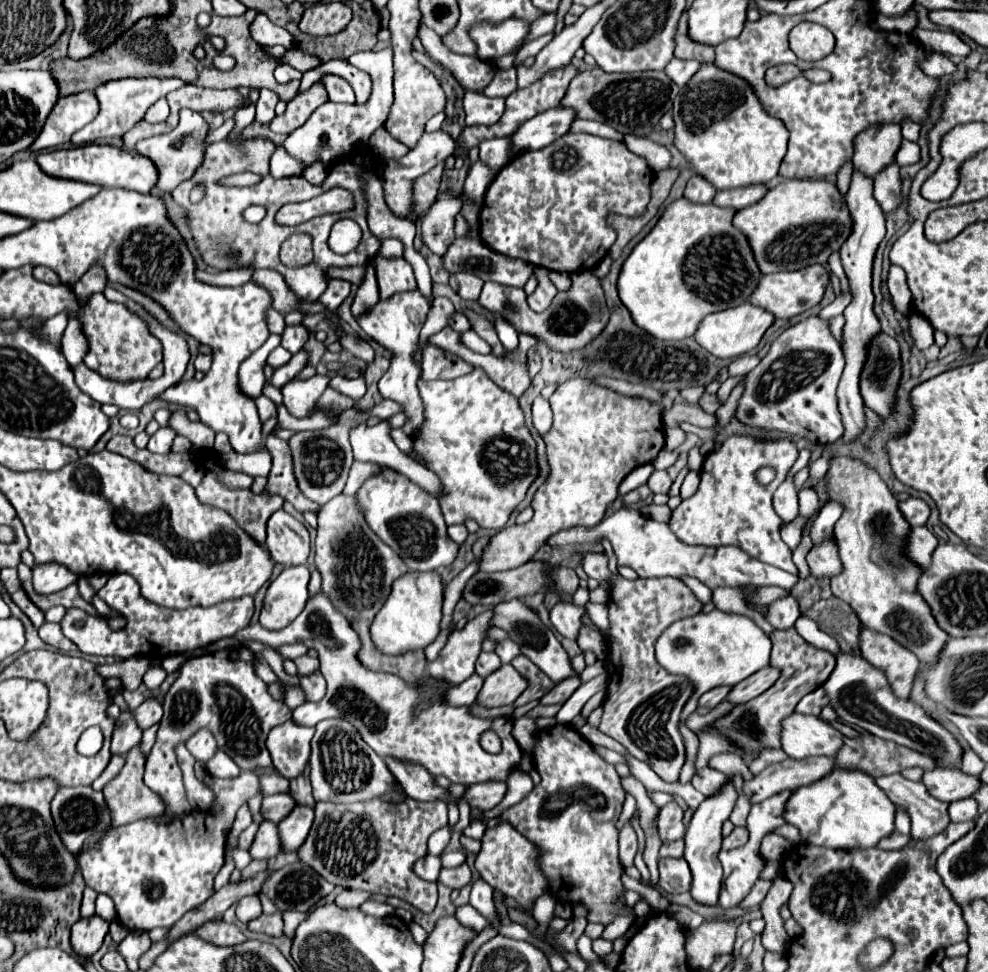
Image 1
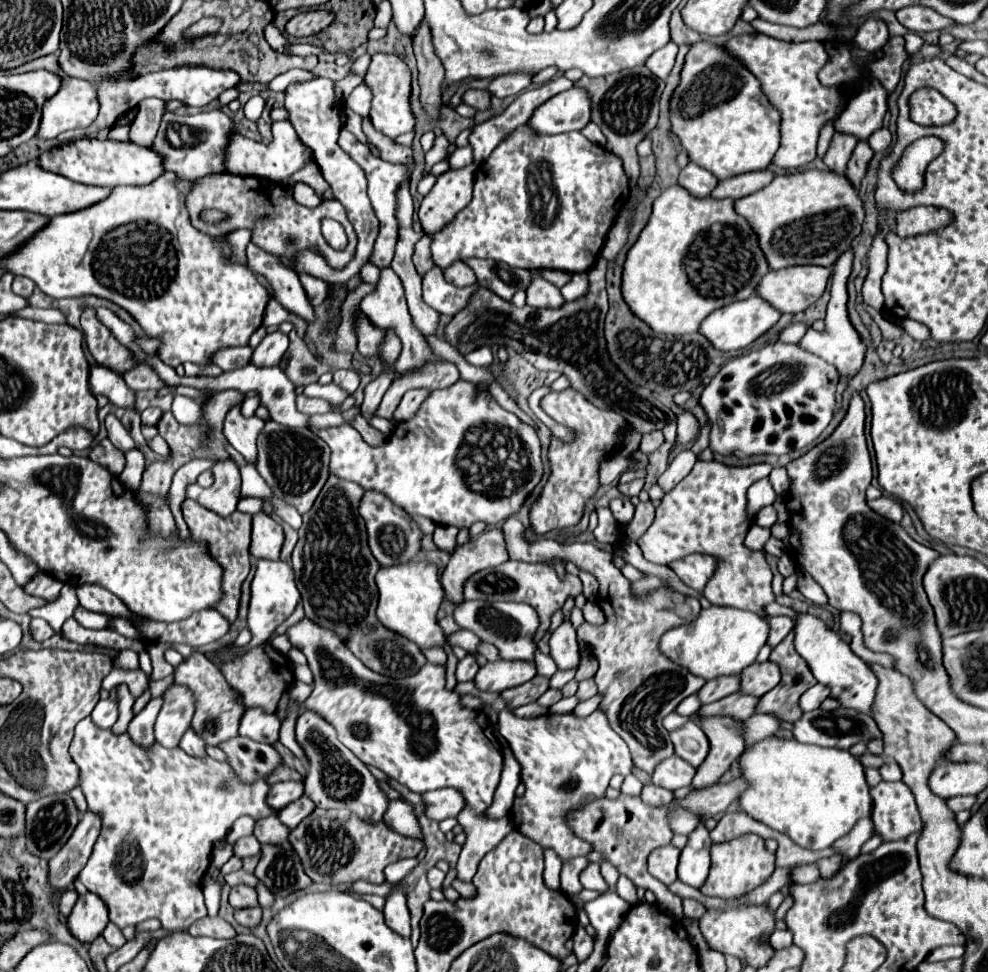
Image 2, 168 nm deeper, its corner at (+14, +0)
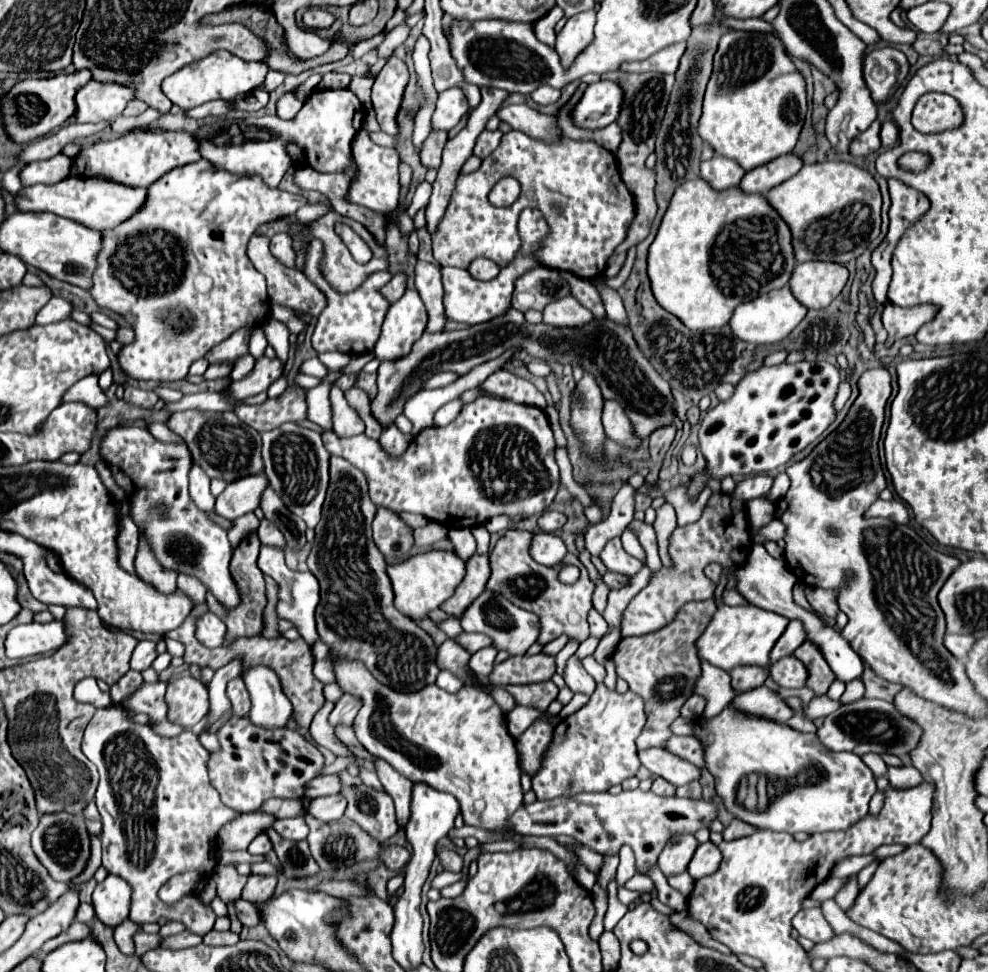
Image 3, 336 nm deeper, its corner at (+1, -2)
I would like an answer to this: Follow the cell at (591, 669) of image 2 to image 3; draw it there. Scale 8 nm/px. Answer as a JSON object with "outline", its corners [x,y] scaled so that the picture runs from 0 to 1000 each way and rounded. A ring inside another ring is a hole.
{"outline":[[[626,646],[619,648],[619,650],[615,650],[615,654],[609,654],[609,658],[607,658],[607,663],[605,663],[603,671],[601,671],[603,681],[611,683],[611,681],[621,673],[621,669],[623,669],[628,656],[630,656],[630,654],[628,654],[628,648],[626,648]]]}

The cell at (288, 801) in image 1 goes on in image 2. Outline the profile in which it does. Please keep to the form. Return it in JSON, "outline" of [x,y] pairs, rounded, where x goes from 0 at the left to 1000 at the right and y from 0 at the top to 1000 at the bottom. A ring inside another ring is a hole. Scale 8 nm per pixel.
{"outline":[[[282,805],[282,807],[274,809],[270,827],[272,827],[272,831],[278,831],[278,835],[282,835],[284,831],[288,831],[293,825],[301,823],[303,819],[307,819],[305,805]]]}

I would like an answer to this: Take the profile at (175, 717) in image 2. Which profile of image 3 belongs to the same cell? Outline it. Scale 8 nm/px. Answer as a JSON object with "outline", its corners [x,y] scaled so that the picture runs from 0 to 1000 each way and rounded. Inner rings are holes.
{"outline":[[[194,695],[170,700],[168,724],[170,724],[170,741],[174,745],[194,749],[213,730],[211,708]]]}

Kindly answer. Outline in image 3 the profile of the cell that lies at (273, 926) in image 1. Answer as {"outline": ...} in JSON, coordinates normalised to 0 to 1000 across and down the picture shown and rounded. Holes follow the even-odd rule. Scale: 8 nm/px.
{"outline":[[[243,924],[237,928],[237,936],[239,936],[239,944],[245,949],[245,953],[259,953],[263,949],[261,936],[255,928],[249,928]]]}

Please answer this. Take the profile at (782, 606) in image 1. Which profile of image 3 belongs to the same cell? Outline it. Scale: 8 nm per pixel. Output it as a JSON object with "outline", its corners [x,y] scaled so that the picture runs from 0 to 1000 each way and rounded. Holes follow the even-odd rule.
{"outline":[[[800,638],[798,646],[794,648],[794,652],[787,656],[787,660],[783,663],[781,671],[779,671],[779,679],[787,681],[794,675],[800,675],[812,660],[816,658],[816,648],[814,642],[808,638]]]}

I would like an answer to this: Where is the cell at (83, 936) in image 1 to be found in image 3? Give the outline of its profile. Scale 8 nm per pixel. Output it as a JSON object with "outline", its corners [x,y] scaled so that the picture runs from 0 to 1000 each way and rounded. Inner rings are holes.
{"outline":[[[109,899],[95,916],[95,936],[97,942],[107,953],[119,953],[123,947],[130,944],[132,936],[132,909],[126,903],[119,903],[115,899]]]}

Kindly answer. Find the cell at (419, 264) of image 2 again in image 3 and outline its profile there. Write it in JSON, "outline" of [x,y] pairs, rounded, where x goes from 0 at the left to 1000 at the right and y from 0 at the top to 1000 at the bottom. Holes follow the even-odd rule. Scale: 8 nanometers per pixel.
{"outline":[[[423,267],[421,272],[421,296],[431,315],[433,333],[431,342],[447,342],[451,335],[451,323],[447,313],[447,290],[445,290],[445,274]]]}

